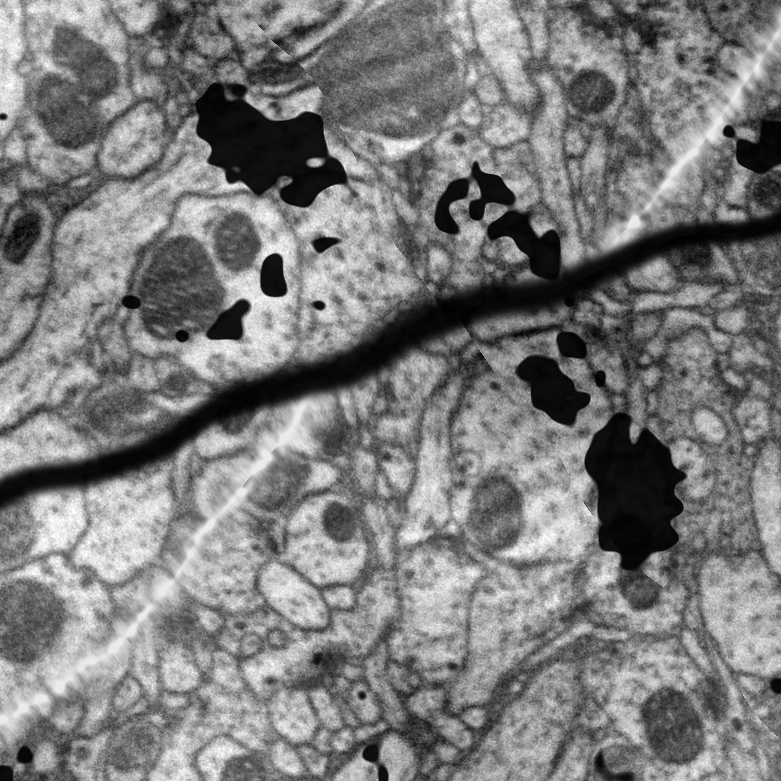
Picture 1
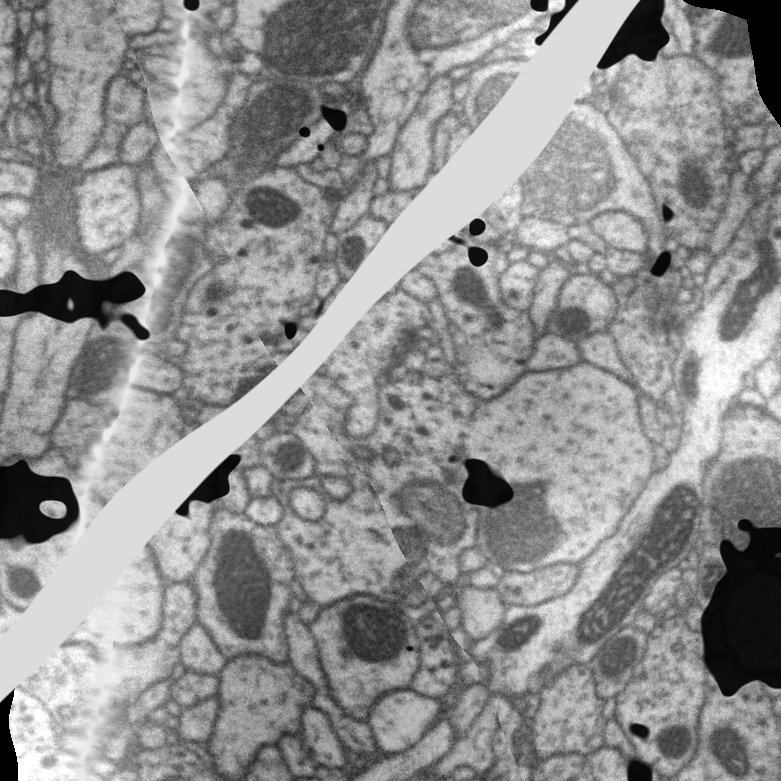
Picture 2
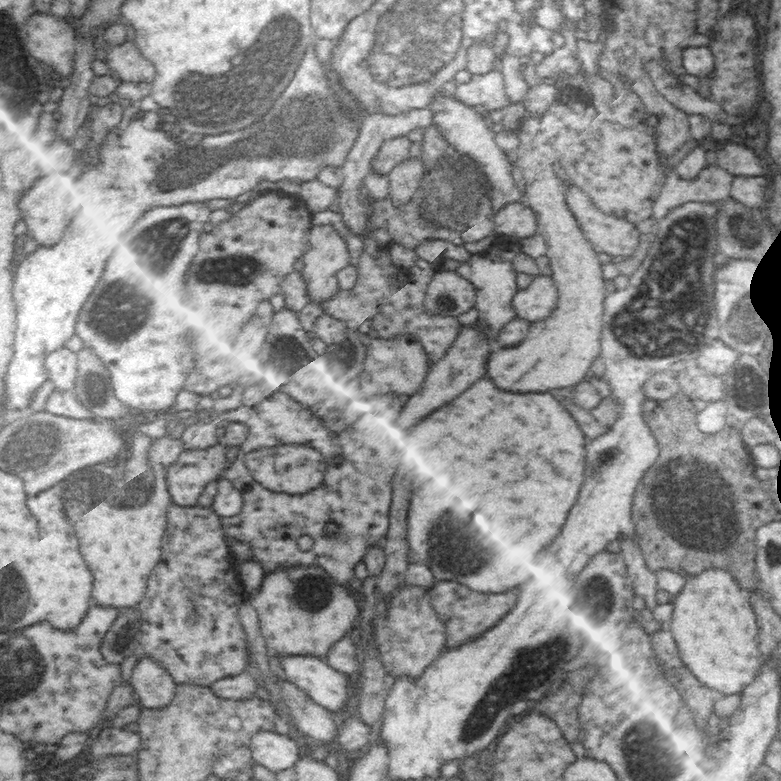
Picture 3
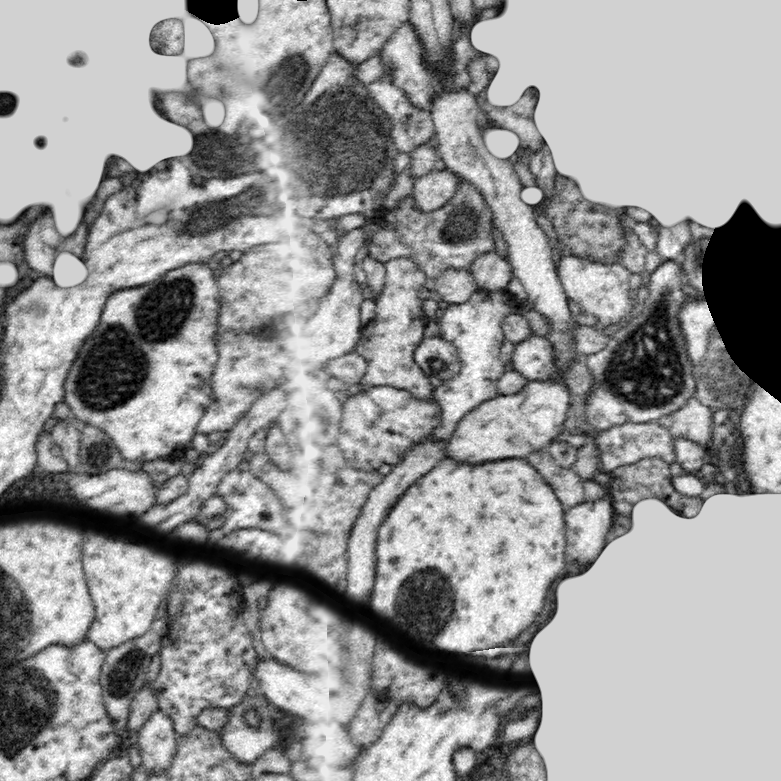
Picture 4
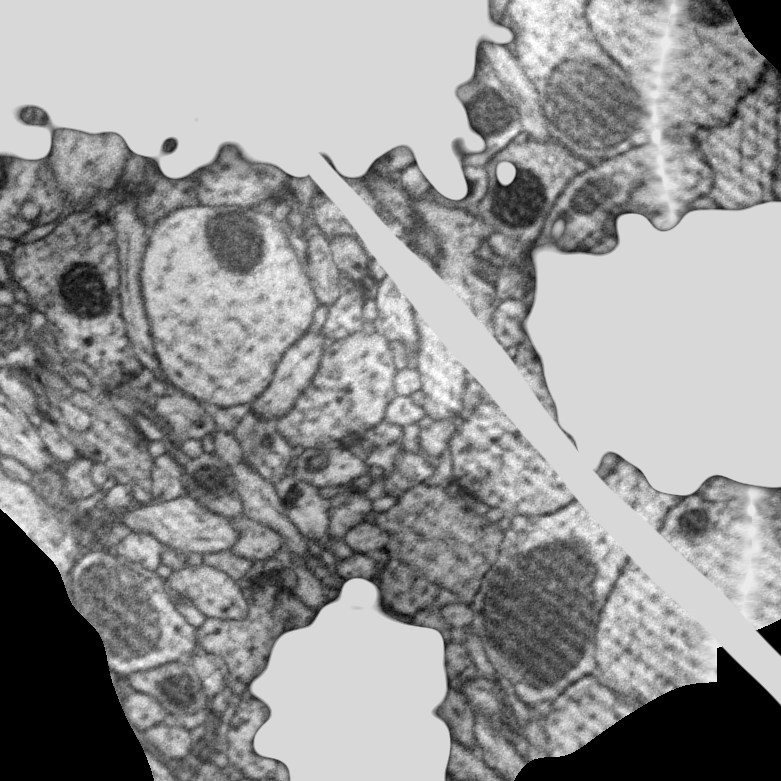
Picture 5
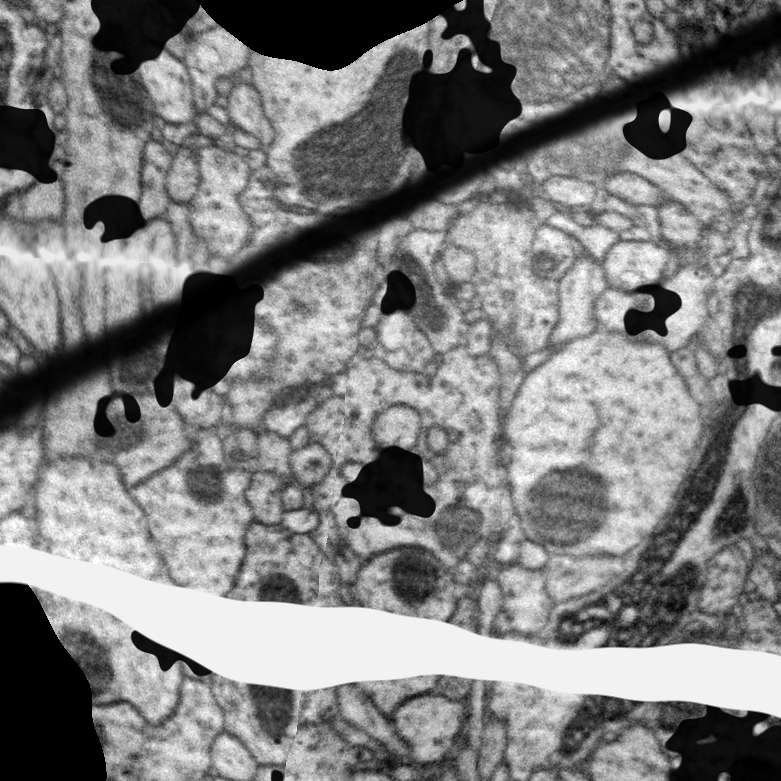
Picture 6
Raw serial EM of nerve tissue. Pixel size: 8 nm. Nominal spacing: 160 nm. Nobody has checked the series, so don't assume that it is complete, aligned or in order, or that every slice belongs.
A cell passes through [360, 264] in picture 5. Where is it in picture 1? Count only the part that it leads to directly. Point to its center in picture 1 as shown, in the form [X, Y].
[399, 468]

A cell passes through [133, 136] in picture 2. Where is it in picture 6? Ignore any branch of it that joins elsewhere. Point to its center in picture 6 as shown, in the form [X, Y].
[183, 184]

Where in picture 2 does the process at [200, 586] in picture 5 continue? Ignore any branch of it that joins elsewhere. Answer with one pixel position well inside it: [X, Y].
[573, 167]

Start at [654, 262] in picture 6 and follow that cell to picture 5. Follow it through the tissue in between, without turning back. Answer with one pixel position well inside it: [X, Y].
[183, 523]

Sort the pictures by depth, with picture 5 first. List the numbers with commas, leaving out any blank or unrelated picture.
5, 1, 4, 3, 6, 2

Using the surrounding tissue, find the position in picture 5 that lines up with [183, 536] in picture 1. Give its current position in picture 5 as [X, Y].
[500, 62]

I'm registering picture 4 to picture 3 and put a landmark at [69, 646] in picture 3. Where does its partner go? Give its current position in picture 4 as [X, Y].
[77, 683]

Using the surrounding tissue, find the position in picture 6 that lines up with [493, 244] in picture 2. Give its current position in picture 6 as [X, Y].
[519, 205]

